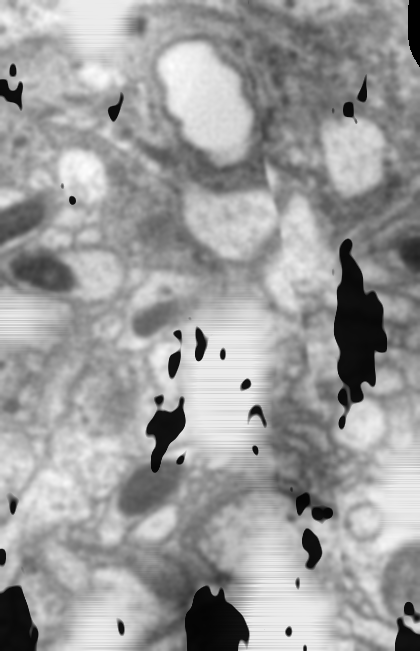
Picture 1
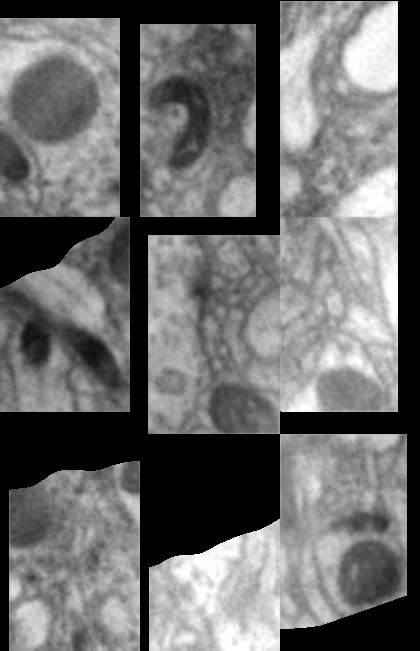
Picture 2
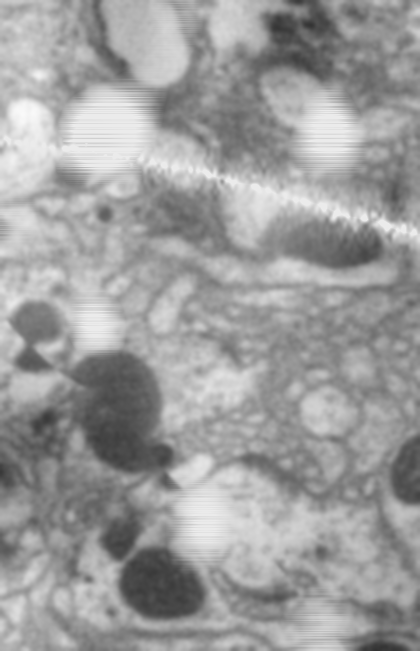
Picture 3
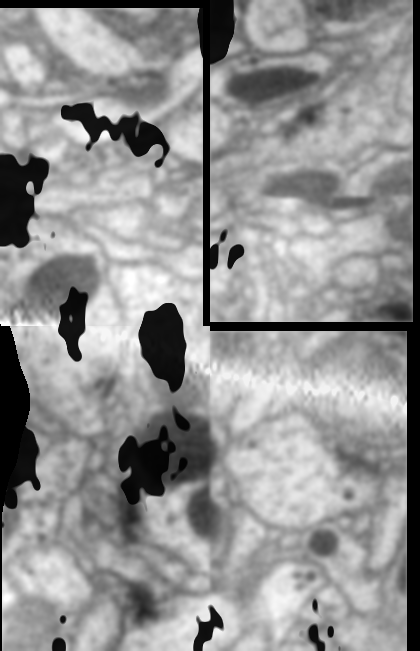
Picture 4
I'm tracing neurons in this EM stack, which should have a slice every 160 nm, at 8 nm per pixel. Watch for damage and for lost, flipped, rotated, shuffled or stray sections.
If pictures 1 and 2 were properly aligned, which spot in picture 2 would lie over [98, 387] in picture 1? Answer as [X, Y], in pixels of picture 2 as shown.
[68, 74]

